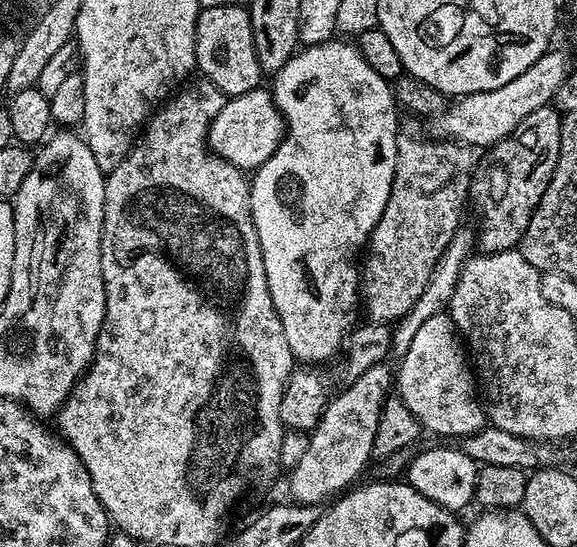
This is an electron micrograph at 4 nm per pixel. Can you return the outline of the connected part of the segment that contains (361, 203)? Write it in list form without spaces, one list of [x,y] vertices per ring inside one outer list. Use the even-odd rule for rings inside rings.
[[[331,40],[301,49],[274,75],[276,83],[270,86],[270,93],[272,99],[276,101],[276,107],[284,115],[286,123],[284,139],[278,144],[274,156],[270,156],[270,160],[266,160],[266,164],[262,164],[250,178],[252,223],[256,226],[262,248],[268,291],[280,317],[288,347],[292,350],[292,357],[304,364],[324,364],[320,362],[330,361],[335,354],[337,357],[341,353],[348,335],[357,325],[356,309],[359,311],[362,306],[362,274],[357,263],[356,266],[352,263],[352,257],[356,253],[359,255],[367,247],[372,230],[382,216],[382,208],[386,208],[386,200],[390,200],[390,188],[394,180],[394,164],[396,163],[396,135],[398,133],[396,113],[398,113],[398,107],[393,87],[390,85],[389,79],[378,76],[378,72],[374,72],[374,68],[370,68],[370,64],[366,64],[366,60],[362,58],[360,51],[351,41],[340,41],[344,42]]]

